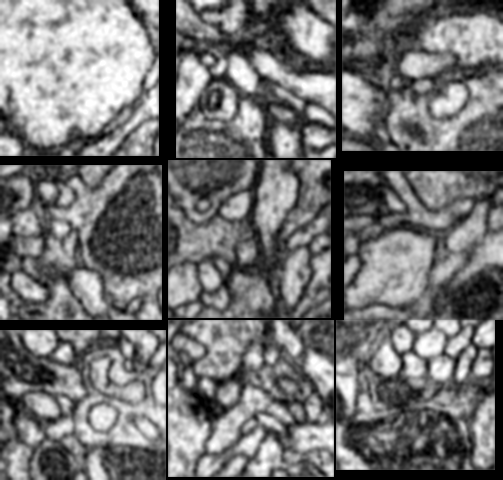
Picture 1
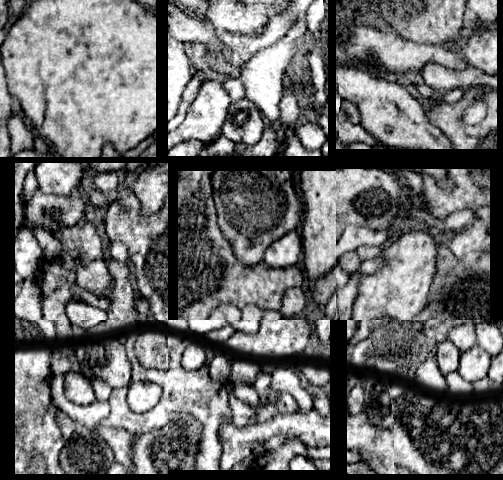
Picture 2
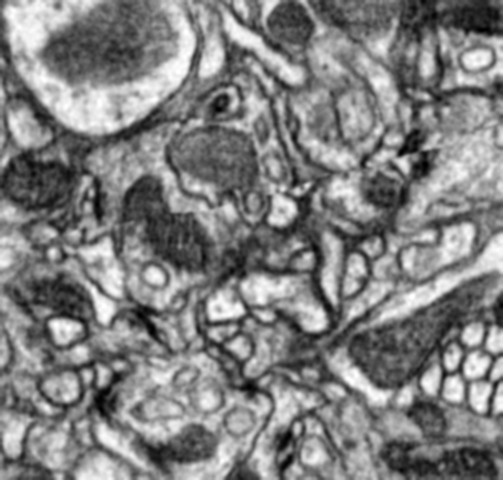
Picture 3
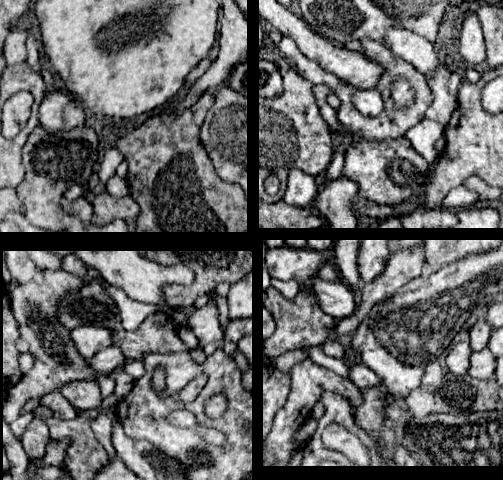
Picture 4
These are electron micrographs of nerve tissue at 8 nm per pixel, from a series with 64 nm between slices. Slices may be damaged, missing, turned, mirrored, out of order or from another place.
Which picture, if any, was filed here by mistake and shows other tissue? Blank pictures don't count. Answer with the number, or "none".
none

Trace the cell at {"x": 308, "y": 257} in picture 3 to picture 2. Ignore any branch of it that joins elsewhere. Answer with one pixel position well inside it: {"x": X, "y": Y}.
{"x": 293, "y": 304}

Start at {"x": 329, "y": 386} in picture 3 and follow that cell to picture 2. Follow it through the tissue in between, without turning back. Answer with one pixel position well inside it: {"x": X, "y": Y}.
{"x": 357, "y": 401}

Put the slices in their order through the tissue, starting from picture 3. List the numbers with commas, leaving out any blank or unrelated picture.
3, 4, 1, 2

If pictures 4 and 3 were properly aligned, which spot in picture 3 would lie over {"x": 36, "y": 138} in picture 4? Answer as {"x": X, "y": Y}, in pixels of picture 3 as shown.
{"x": 7, "y": 162}

